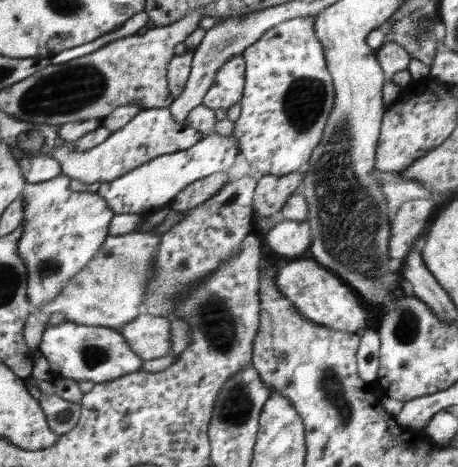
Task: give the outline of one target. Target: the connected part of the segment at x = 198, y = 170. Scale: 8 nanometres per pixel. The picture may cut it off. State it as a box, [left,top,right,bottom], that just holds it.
[97,133,239,216]

